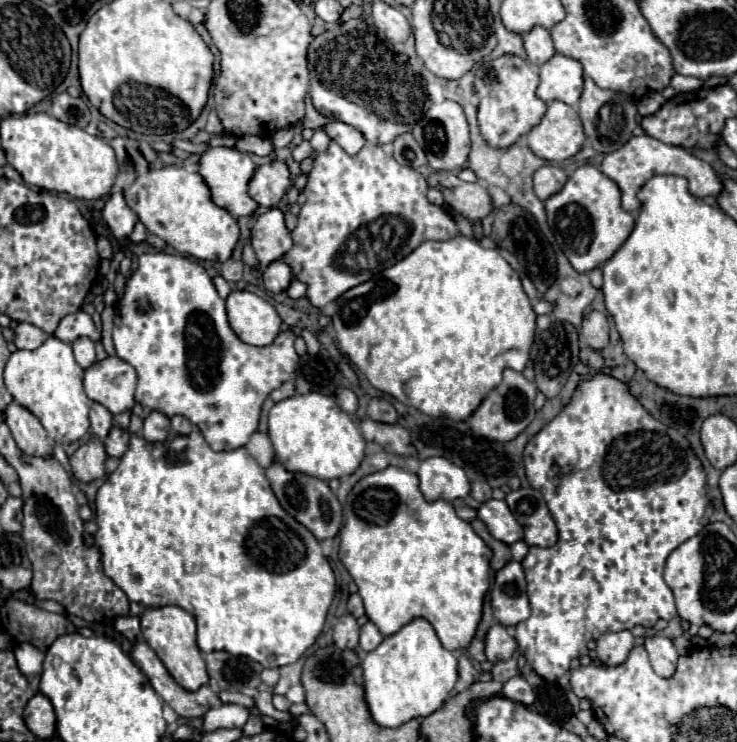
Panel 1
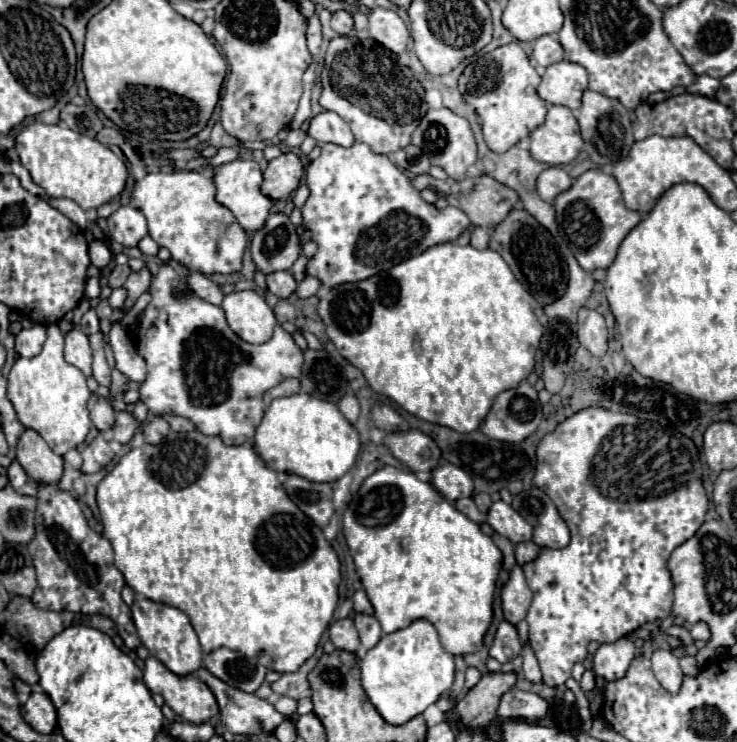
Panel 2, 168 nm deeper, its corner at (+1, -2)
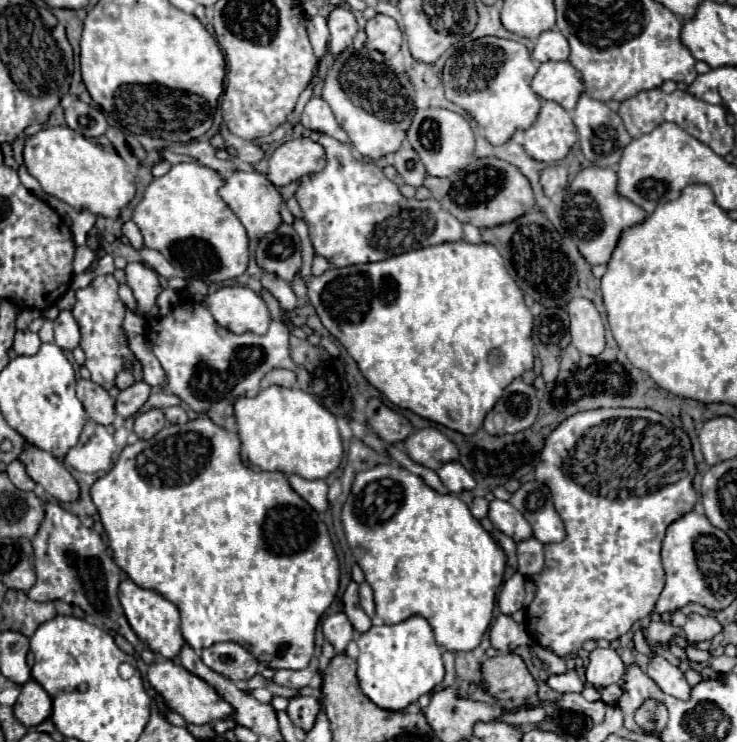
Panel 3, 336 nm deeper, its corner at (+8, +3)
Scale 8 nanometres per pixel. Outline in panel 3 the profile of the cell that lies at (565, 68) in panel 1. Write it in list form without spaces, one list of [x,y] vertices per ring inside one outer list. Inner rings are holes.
[[[544,62],[532,80],[532,90],[544,100],[554,100],[564,110],[572,110],[584,92],[584,84],[570,62]]]

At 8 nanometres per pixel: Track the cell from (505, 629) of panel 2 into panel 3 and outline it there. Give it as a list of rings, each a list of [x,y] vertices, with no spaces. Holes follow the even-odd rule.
[[[500,614],[494,622],[492,622],[492,628],[490,628],[490,642],[492,646],[506,654],[506,652],[512,652],[516,646],[520,644],[530,644],[532,638],[526,630],[524,624],[518,624],[514,622],[510,616],[506,614]]]

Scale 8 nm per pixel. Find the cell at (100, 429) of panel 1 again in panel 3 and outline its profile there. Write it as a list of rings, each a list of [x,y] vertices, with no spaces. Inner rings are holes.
[[[78,380],[78,400],[82,402],[88,418],[96,424],[108,426],[114,422],[116,412],[114,412],[114,400],[110,394],[94,384],[92,380]]]

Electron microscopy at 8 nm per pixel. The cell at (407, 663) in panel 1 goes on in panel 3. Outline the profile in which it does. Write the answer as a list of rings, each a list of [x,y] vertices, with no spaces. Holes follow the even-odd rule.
[[[412,616],[394,626],[372,626],[368,632],[362,632],[356,640],[360,648],[358,656],[358,680],[362,692],[380,708],[386,710],[402,710],[408,704],[416,702],[422,694],[430,694],[434,686],[444,680],[444,664],[442,664],[442,648],[436,644],[430,624],[422,616]]]

